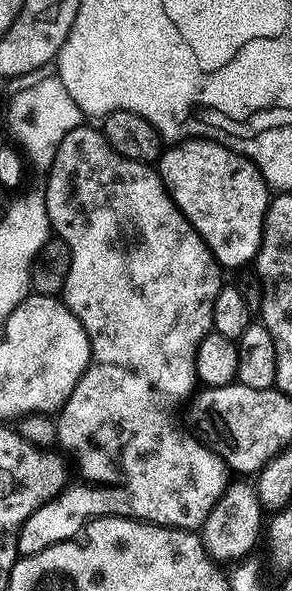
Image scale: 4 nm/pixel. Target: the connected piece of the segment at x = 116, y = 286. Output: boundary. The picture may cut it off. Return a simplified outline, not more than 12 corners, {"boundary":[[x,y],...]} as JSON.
{"boundary":[[79,124],[42,191],[92,351],[69,483],[97,516],[199,530],[230,482],[176,432],[222,269],[153,165]]}

